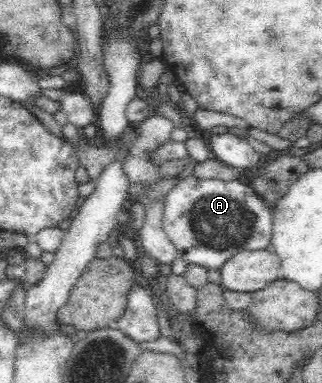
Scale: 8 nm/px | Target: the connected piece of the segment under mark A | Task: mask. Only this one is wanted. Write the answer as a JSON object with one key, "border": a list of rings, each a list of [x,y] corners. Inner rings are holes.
{"border":[[[191,175],[178,182],[164,198],[162,225],[182,259],[206,269],[219,269],[231,255],[241,249],[269,249],[273,234],[272,208],[246,180],[196,179]]]}

